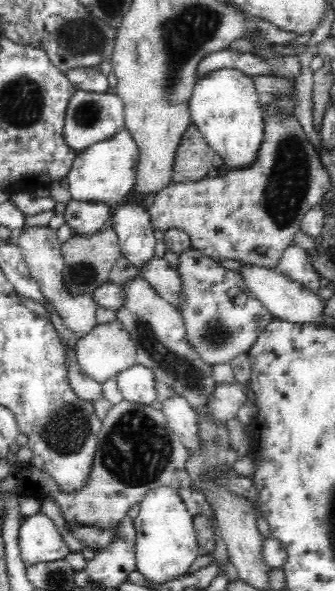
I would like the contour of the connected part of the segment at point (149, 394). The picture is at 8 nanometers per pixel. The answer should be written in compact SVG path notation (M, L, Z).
M135 364L117 373L118 391L123 399L141 405L155 406L154 373L148 367Z

